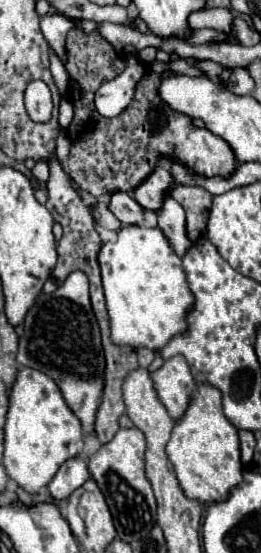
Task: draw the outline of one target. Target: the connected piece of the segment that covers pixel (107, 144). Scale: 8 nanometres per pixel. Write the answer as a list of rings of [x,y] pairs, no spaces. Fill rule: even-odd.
[[[75,28],[67,36],[67,64],[69,70],[69,100],[75,106],[75,116],[67,128],[67,138],[71,140],[71,152],[67,160],[67,174],[91,196],[99,198],[111,190],[131,192],[137,188],[157,166],[159,156],[169,156],[185,164],[203,176],[229,176],[237,160],[229,144],[211,134],[207,128],[197,128],[189,116],[173,110],[159,98],[159,84],[173,76],[171,70],[161,74],[147,70],[145,76],[135,86],[135,98],[131,108],[127,106],[117,118],[103,118],[95,106],[93,96],[103,80],[119,76],[125,68],[125,56],[119,54],[97,30],[85,34]]]

